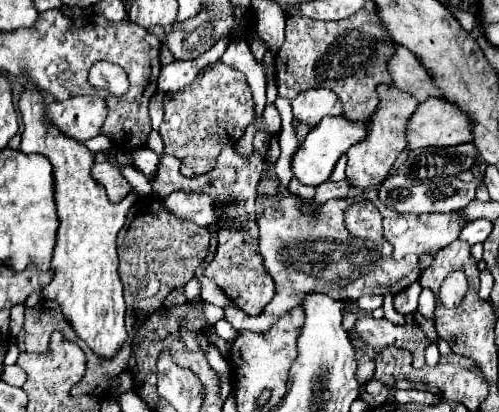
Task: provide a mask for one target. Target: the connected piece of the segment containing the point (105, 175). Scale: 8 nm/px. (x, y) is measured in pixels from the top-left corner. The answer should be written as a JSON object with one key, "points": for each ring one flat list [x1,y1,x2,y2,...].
{"points":[[103,162,103,164,95,164,93,170,91,170,93,178,105,186,107,190,107,196,111,202,121,202,129,190,131,190,131,184,125,180,125,176,121,174,121,170,109,162]]}

